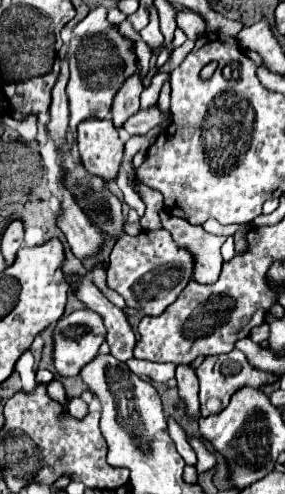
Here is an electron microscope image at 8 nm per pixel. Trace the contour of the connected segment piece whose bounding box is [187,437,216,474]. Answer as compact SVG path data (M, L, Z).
M187 437L187 439L197 455L198 462L195 467L198 471L198 474L213 468L216 463L215 453L211 452L205 446L205 442L202 439L193 437Z

